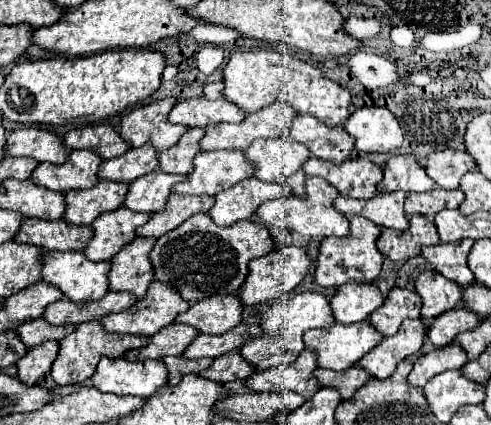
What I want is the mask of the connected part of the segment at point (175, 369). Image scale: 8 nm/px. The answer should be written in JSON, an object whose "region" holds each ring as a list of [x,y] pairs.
{"region":[[[168,356],[168,358],[164,358],[164,364],[166,364],[168,374],[170,374],[168,384],[170,384],[170,386],[176,386],[182,376],[186,376],[186,374],[200,374],[202,370],[210,368],[212,362],[214,362],[212,358],[188,360],[188,358],[184,358],[184,356],[178,356],[178,358],[176,358],[176,356]]]}

